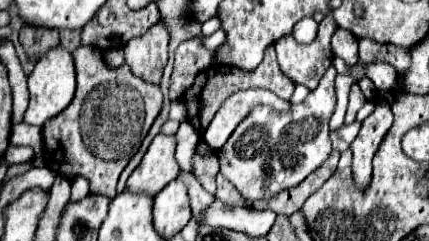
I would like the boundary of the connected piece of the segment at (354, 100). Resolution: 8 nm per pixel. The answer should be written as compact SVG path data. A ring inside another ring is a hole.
M358 83L352 85L349 93L349 102L345 116L345 124L351 124L356 120L358 110L366 104L366 98L362 96Z

